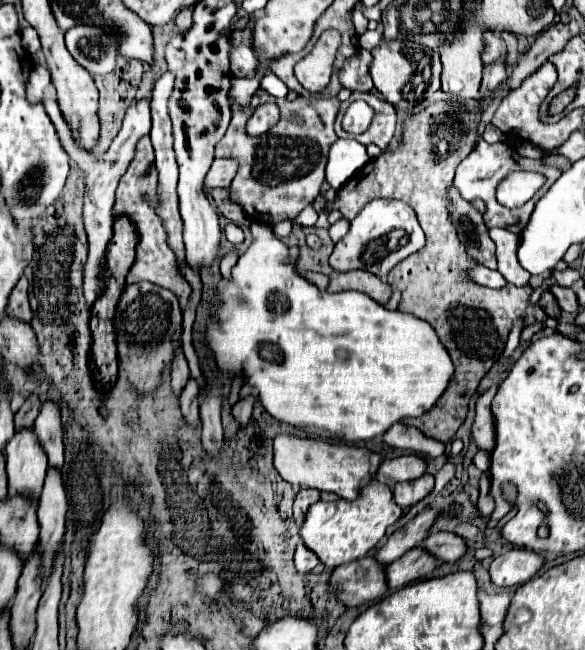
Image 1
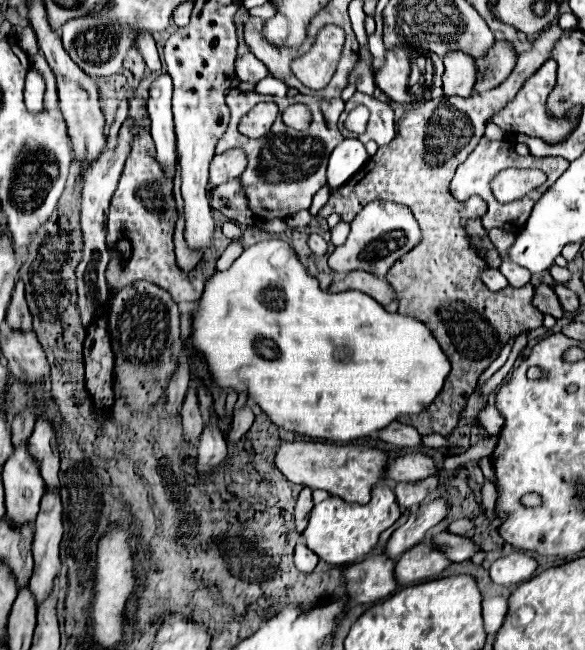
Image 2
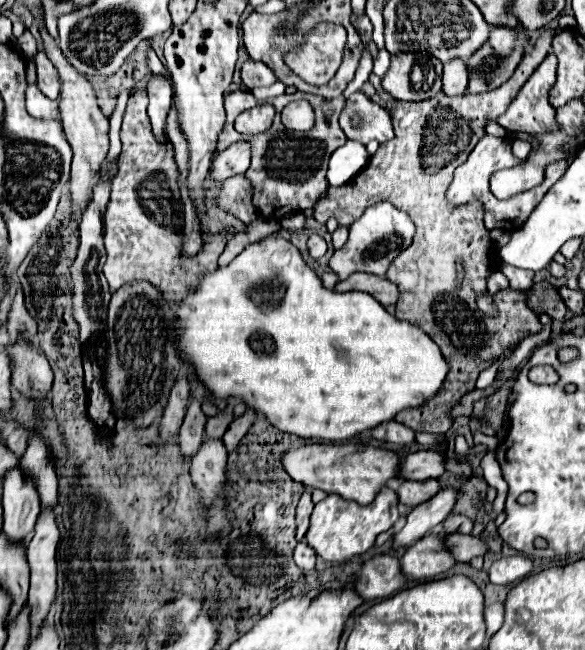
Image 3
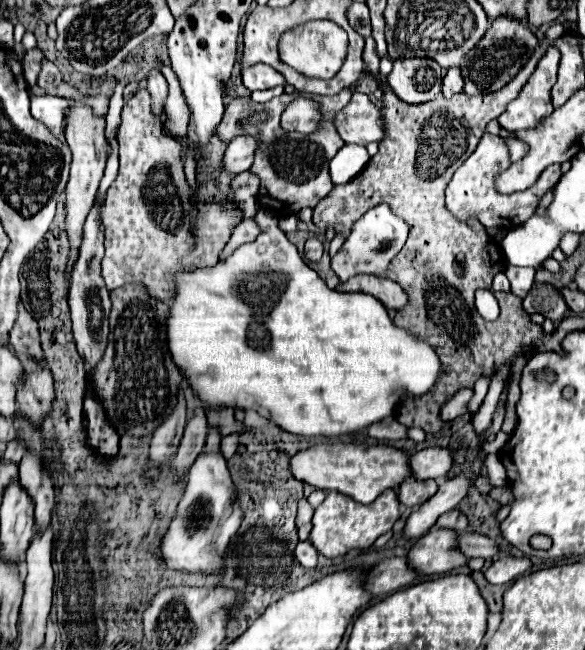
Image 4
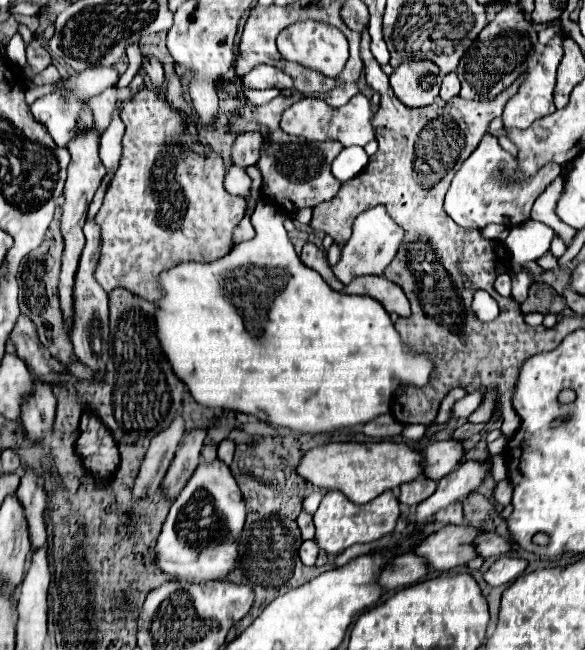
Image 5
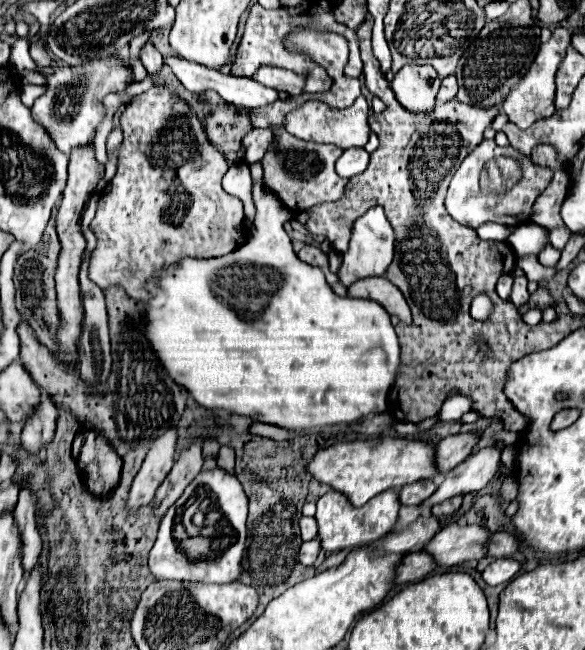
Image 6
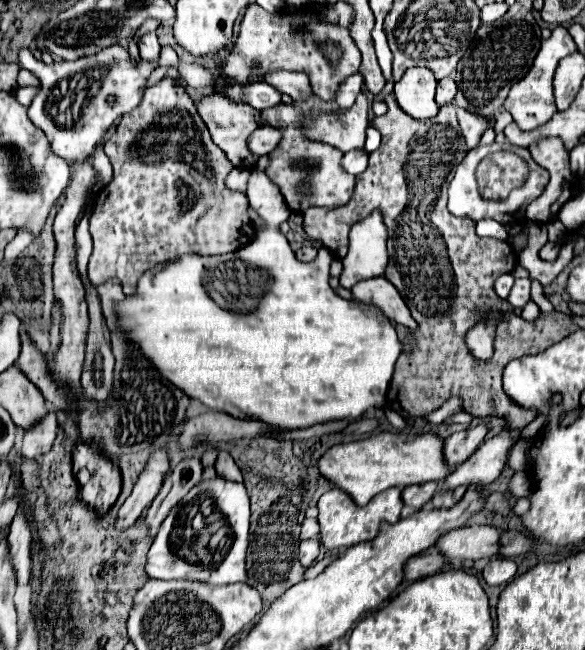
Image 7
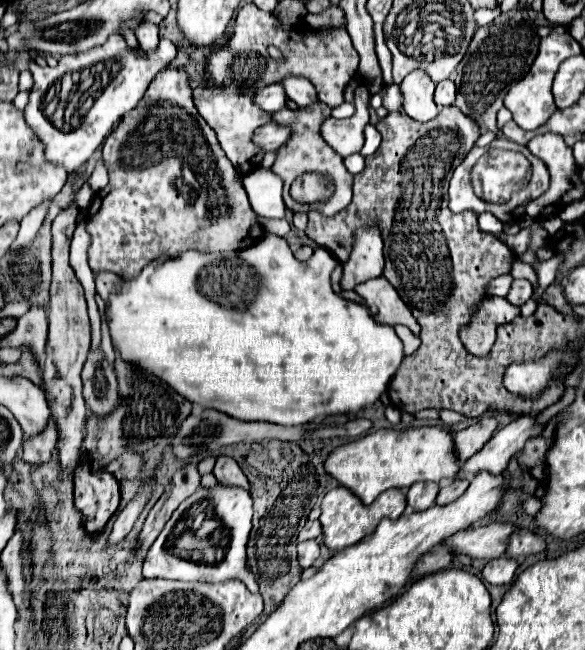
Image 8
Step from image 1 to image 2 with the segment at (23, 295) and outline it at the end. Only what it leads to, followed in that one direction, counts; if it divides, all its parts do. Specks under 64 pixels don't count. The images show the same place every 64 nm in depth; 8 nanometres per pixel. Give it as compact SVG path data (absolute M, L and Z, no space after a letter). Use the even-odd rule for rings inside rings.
M18 280L14 294L12 294L12 302L8 306L6 312L6 322L12 330L32 330L32 316L28 312L26 306L26 298L24 298L24 284Z

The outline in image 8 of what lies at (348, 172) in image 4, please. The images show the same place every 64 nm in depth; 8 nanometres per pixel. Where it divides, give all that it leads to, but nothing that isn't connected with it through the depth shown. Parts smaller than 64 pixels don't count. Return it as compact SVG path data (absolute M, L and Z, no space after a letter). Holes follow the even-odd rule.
M352 154L350 158L344 158L344 164L346 164L346 168L348 168L350 174L358 174L358 172L364 170L364 156Z

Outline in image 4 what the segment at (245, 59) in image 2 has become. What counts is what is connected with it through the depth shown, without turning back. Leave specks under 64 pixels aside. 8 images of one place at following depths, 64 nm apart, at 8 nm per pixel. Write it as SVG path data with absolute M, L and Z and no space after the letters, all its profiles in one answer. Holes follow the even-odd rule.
M254 64L250 68L244 68L242 82L248 90L266 90L274 86L286 86L286 78L266 64Z

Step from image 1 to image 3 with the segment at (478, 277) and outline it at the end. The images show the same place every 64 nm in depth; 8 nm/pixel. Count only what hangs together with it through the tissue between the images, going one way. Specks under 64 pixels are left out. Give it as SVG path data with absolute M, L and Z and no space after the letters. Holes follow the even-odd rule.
M494 272L490 278L488 278L488 292L490 294L496 294L500 290L506 290L508 288L508 278L502 274L502 272Z

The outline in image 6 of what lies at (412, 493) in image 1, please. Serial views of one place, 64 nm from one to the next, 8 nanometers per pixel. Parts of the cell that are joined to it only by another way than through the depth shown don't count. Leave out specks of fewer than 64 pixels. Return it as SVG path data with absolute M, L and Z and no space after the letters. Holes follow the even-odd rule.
M422 480L416 484L402 486L400 502L406 506L420 506L426 498L430 498L436 492L436 484L432 480Z

